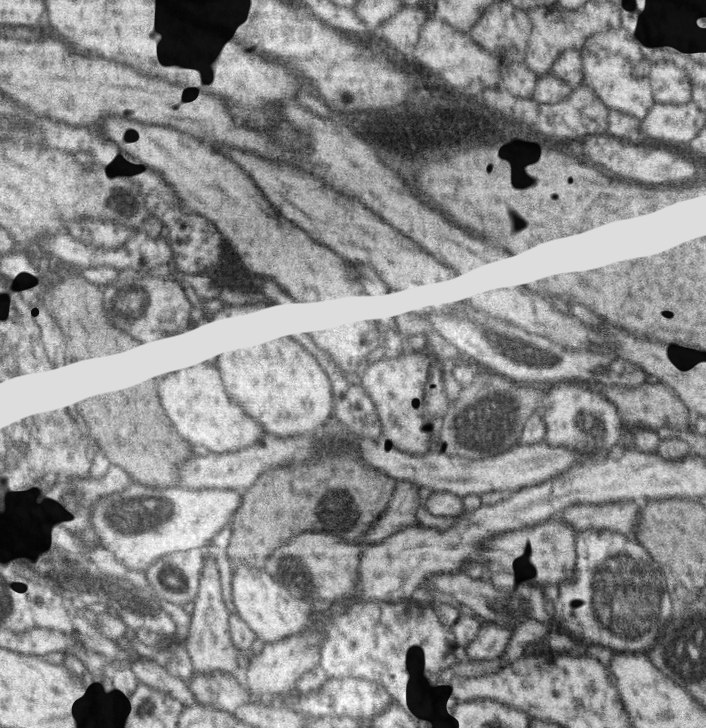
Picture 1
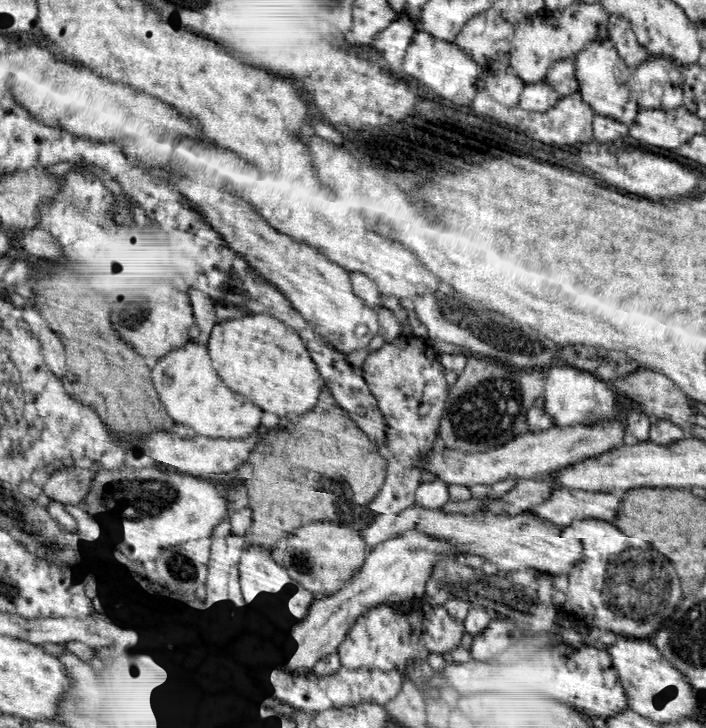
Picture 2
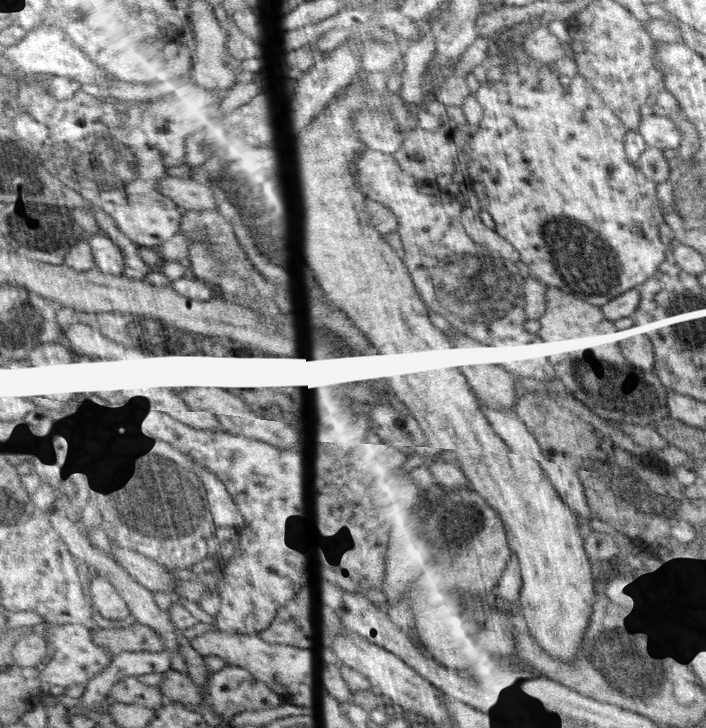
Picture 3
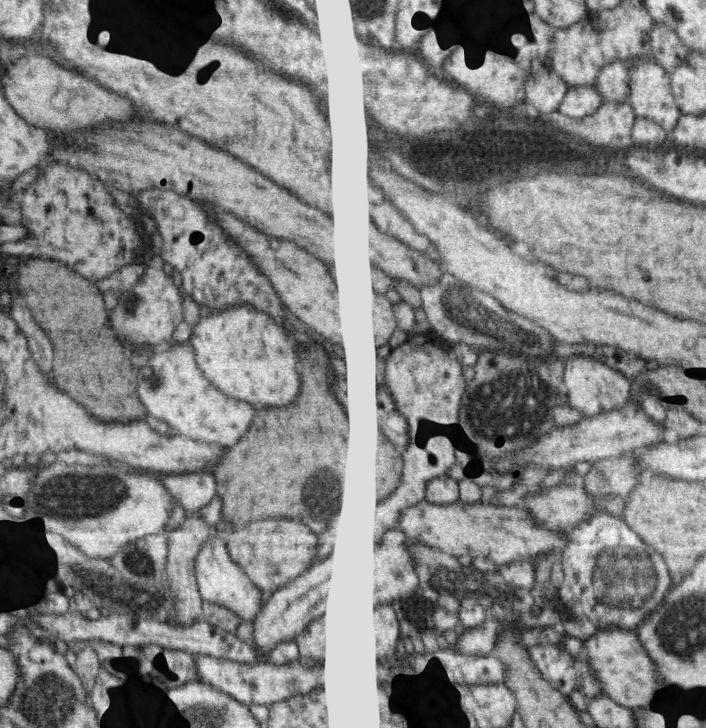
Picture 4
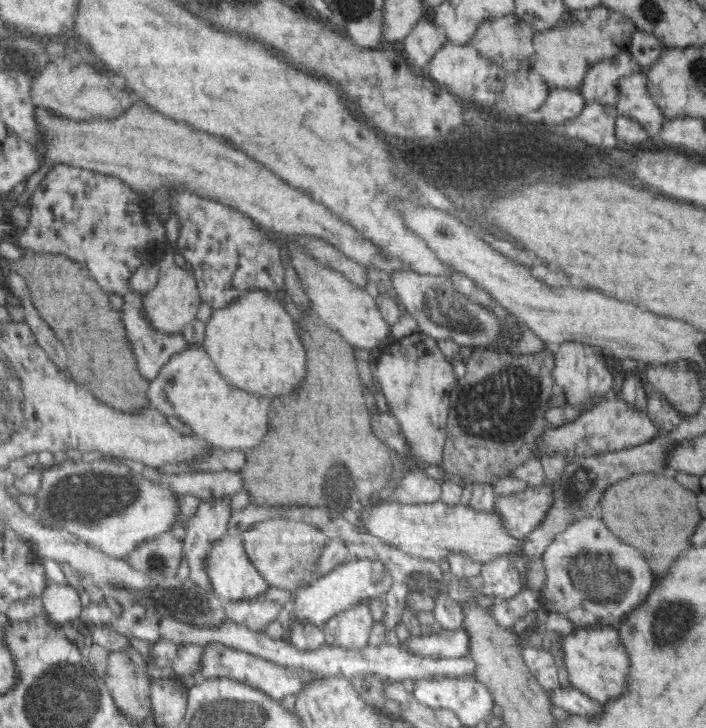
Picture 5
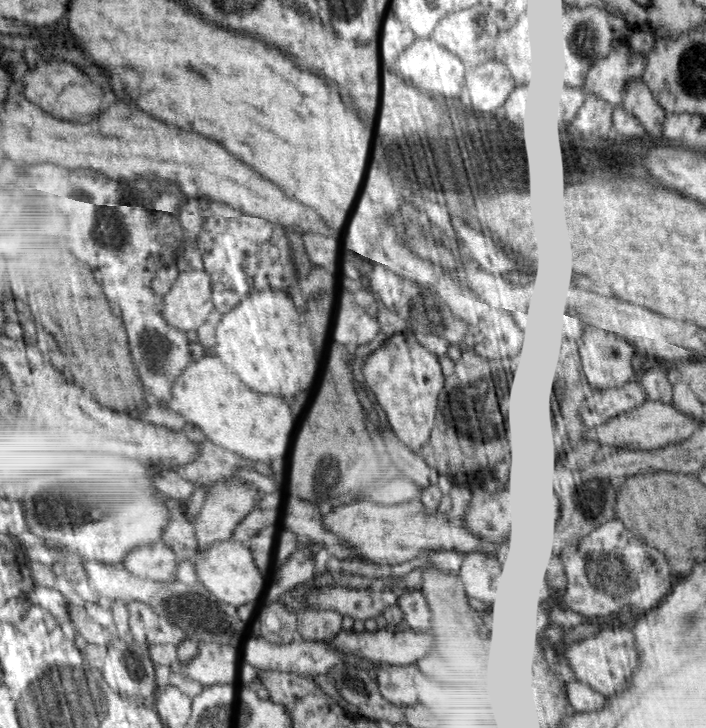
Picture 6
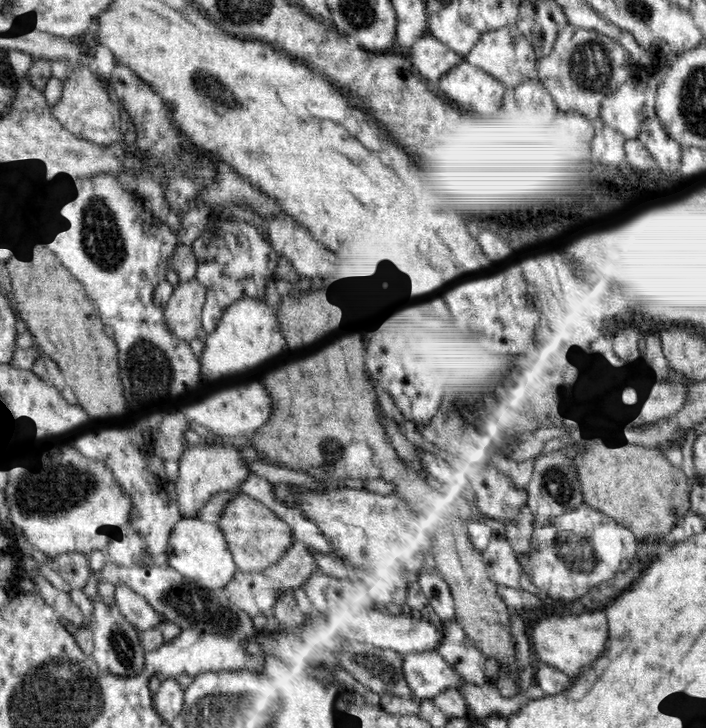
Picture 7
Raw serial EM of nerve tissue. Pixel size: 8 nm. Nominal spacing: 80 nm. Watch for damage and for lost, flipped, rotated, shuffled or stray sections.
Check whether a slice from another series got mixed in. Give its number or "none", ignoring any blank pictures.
3

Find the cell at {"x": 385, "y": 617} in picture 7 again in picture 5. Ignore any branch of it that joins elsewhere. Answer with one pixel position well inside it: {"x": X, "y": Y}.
{"x": 454, "y": 644}

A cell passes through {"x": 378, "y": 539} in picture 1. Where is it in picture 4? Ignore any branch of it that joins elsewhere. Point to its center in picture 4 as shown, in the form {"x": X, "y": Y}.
{"x": 427, "y": 381}

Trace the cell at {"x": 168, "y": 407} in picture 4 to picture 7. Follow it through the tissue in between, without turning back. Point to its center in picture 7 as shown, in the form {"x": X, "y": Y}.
{"x": 229, "y": 400}

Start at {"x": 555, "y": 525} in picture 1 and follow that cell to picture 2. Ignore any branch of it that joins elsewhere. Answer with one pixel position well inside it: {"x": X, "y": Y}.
{"x": 544, "y": 545}

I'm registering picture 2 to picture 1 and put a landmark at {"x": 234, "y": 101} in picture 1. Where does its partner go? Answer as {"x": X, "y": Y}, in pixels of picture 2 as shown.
{"x": 220, "y": 113}

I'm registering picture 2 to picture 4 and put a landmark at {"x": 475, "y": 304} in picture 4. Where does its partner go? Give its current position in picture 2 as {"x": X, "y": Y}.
{"x": 461, "y": 306}

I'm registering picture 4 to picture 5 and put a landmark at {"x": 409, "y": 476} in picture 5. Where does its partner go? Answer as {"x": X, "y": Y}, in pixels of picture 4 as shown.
{"x": 423, "y": 475}

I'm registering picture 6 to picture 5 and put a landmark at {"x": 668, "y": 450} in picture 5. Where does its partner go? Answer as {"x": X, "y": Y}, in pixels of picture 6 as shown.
{"x": 695, "y": 452}

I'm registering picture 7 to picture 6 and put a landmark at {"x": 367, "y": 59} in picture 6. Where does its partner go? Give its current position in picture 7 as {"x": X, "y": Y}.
{"x": 378, "y": 72}

